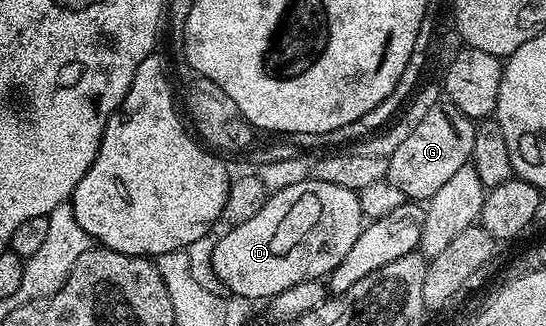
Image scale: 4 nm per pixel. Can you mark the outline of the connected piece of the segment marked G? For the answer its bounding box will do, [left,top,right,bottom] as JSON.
[387,101,476,200]

